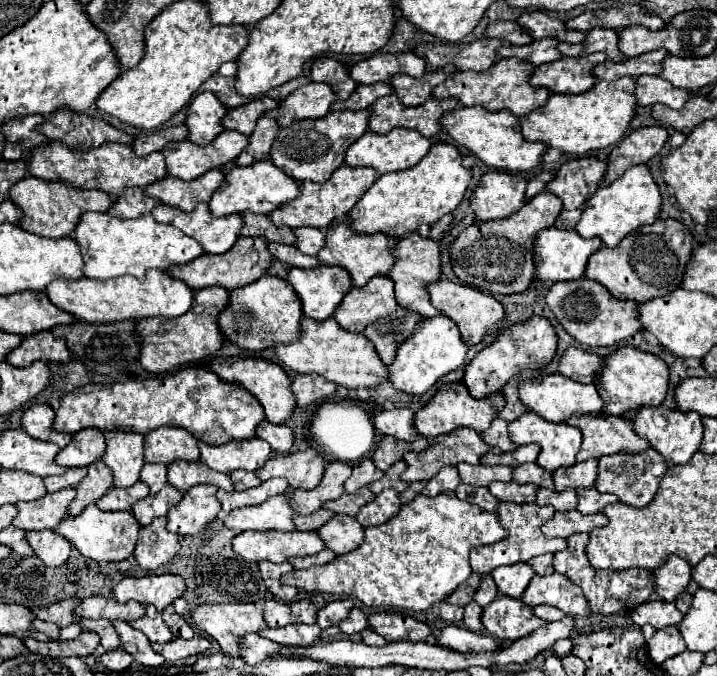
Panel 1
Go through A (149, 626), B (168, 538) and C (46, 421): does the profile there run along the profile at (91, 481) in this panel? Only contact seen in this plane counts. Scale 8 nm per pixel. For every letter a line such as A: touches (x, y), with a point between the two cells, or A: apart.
A: apart
B: apart
C: apart

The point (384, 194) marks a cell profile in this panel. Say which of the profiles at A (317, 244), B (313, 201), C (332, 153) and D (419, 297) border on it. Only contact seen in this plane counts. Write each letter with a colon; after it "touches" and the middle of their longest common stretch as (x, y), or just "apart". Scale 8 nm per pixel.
A: apart
B: touches (362, 195)
C: apart
D: touches (406, 235)

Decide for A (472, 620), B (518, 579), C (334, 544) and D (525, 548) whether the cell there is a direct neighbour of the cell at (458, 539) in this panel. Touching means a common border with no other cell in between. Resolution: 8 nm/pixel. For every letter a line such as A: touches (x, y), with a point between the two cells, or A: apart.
A: apart
B: apart
C: touches (356, 547)
D: touches (488, 544)

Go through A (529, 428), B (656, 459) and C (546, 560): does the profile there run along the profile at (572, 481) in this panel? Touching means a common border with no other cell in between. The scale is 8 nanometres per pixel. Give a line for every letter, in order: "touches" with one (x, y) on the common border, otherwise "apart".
A: touches (564, 466)
B: touches (596, 473)
C: apart

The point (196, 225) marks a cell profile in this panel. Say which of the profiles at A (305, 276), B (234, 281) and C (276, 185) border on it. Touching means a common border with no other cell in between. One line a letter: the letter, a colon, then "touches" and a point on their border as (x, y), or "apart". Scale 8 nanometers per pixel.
A: apart
B: touches (223, 252)
C: touches (220, 216)

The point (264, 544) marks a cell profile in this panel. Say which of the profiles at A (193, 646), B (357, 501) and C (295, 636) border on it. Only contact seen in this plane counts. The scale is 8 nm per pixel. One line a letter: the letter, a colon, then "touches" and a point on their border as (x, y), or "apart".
A: apart
B: apart
C: apart

